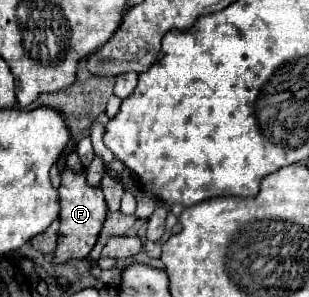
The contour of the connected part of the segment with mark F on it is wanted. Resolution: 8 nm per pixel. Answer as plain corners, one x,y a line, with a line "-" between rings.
64,168
62,184
58,192
60,192
60,230
58,230
58,246
52,256
52,264
62,264
70,258
86,258
98,240
98,234
102,230
108,212
100,186
90,186
86,182
84,170
74,172
70,168

